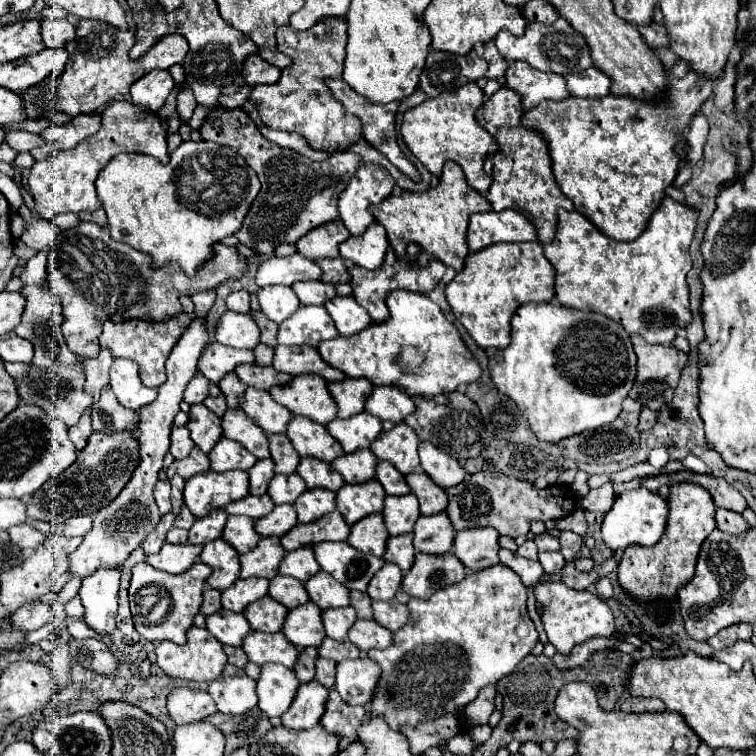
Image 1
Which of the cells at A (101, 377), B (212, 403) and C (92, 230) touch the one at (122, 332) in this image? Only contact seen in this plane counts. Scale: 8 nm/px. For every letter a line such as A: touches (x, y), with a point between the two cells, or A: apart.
A: touches (109, 350)
B: apart
C: touches (131, 318)

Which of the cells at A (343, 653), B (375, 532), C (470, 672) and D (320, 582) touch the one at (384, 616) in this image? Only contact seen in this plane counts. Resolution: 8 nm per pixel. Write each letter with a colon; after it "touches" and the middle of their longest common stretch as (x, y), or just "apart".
A: apart
B: apart
C: touches (407, 619)
D: apart

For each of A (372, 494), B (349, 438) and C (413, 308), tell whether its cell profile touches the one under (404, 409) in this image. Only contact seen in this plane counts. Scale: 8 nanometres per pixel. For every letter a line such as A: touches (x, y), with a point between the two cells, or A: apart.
A: apart
B: touches (373, 415)
C: touches (395, 386)

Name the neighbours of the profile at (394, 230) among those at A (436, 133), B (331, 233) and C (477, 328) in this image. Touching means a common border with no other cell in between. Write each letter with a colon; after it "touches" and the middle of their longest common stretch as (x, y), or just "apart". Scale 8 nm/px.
A: touches (463, 174)
B: apart
C: touches (464, 263)

